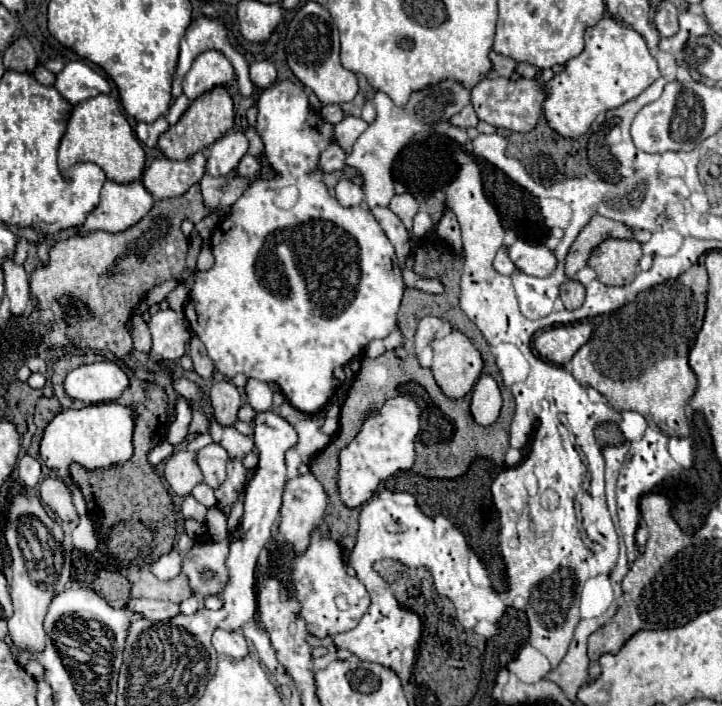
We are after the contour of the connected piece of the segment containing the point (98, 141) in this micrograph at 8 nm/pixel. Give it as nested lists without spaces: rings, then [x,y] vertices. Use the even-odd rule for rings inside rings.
[[[106,94],[94,96],[74,106],[72,116],[68,120],[66,134],[60,142],[58,166],[62,172],[66,172],[76,162],[94,162],[106,172],[110,180],[122,182],[122,184],[134,182],[142,176],[142,170],[144,170],[142,144],[134,136],[134,130],[128,124],[124,112],[120,110],[120,104],[112,96],[106,96]]]

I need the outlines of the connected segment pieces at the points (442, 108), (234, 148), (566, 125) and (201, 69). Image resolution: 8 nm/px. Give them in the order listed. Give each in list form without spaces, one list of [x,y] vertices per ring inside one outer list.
[[[442,80],[426,90],[418,90],[410,96],[406,108],[398,108],[384,92],[376,92],[374,98],[376,120],[362,132],[354,144],[352,154],[346,156],[346,164],[354,166],[364,176],[364,194],[368,208],[374,206],[388,206],[394,196],[394,180],[392,180],[392,164],[398,152],[408,144],[408,140],[418,132],[432,130],[434,124],[440,120],[450,120],[462,108],[470,104],[470,90],[456,80]]]
[[[228,132],[208,148],[206,174],[210,176],[232,174],[246,152],[248,152],[248,138],[244,136],[244,132]]]
[[[602,18],[594,28],[586,30],[584,50],[566,62],[566,70],[558,72],[546,86],[548,98],[544,102],[544,116],[548,126],[560,136],[582,136],[598,114],[620,108],[632,98],[640,96],[660,76],[658,64],[650,54],[646,40],[628,24],[612,18]]]
[[[210,50],[210,52],[202,52],[194,60],[190,72],[184,78],[182,88],[190,100],[196,100],[198,96],[202,96],[204,92],[208,92],[218,84],[228,86],[234,78],[236,74],[230,60],[222,52]]]

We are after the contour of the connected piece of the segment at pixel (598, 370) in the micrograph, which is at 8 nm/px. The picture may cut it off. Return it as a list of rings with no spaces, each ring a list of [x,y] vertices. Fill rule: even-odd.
[[[674,280],[638,294],[610,316],[594,318],[594,334],[570,360],[570,374],[582,386],[590,386],[590,376],[600,374],[614,380],[602,392],[614,410],[634,410],[660,426],[666,436],[688,436],[686,404],[696,390],[696,376],[688,366],[692,328],[686,312],[692,294],[688,286]]]

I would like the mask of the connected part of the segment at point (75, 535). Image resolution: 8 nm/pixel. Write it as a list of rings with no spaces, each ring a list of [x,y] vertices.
[[[78,492],[72,494],[74,496],[74,504],[80,517],[80,524],[72,532],[72,544],[74,548],[82,550],[82,552],[96,552],[98,550],[98,534],[96,534],[93,522],[88,517],[86,502],[82,495]]]

